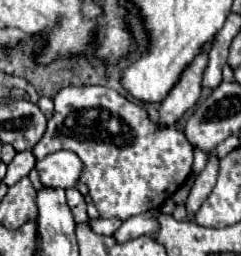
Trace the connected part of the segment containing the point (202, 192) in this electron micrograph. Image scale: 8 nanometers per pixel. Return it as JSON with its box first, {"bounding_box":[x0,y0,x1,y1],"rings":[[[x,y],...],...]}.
{"bounding_box":[185,157,219,221],"rings":[[[209,157],[209,163],[197,175],[197,179],[195,179],[195,183],[193,183],[191,191],[189,191],[189,197],[185,201],[185,205],[187,205],[187,221],[195,219],[197,209],[209,197],[209,193],[211,193],[211,189],[215,185],[215,179],[217,179],[217,169],[219,169],[219,159],[217,157]]]}

